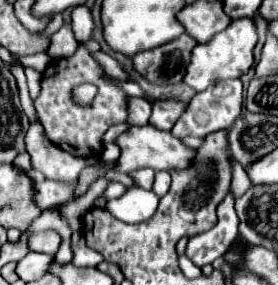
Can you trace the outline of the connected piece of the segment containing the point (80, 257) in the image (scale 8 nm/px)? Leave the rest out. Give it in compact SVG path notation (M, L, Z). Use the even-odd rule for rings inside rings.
M81 231L73 232L71 248L73 250L72 263L79 265L79 267L97 267L104 260L100 253L87 246Z

